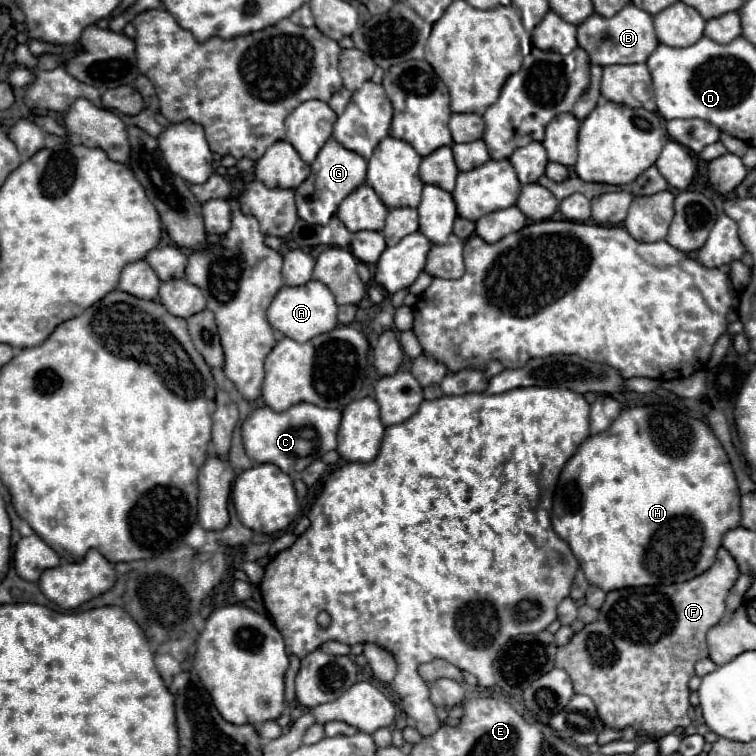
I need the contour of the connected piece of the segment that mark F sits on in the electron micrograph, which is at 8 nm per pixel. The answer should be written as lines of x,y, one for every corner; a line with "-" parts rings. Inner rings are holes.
720,548
712,568
688,582
608,592
604,606
598,610
598,618
574,634
566,646
558,648
556,666
568,672
576,694
586,694
592,698
596,712
606,728
624,730
626,726
632,726
636,734
644,732
636,736
638,744
658,740
676,728
690,726
688,680
694,676
694,664
708,656
708,628
720,624
724,618
724,600
732,590
738,574
740,572
734,558
724,548

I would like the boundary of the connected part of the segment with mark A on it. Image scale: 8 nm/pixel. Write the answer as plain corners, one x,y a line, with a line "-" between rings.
310,280
304,286
284,286
274,296
272,304
268,306
268,322
272,328
280,330
284,336
296,340
296,342
308,342
318,334
330,332
338,326
336,320
336,302
332,292
320,284
318,280

